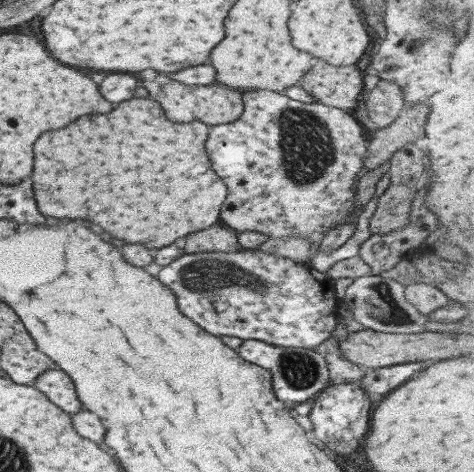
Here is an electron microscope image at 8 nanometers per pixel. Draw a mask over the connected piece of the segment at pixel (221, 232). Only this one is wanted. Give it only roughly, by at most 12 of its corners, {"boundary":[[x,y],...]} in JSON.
{"boundary":[[222,223],[183,239],[184,254],[235,252],[237,232]]}

